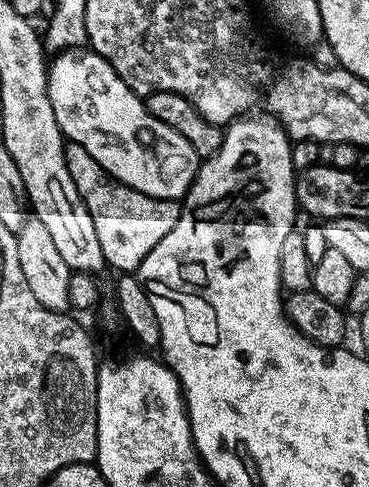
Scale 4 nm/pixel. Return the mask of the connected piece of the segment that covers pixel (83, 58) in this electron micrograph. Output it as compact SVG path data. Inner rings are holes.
M72 50L59 54L50 61L47 70L47 97L53 106L53 114L57 118L57 126L64 137L77 146L85 146L91 157L105 169L115 180L125 186L137 190L141 194L149 194L162 200L182 201L191 189L195 175L199 173L201 158L177 134L177 130L169 130L165 122L157 122L153 114L149 114L146 103L139 93L123 81L113 70L113 66L105 58L101 58L90 50Z

